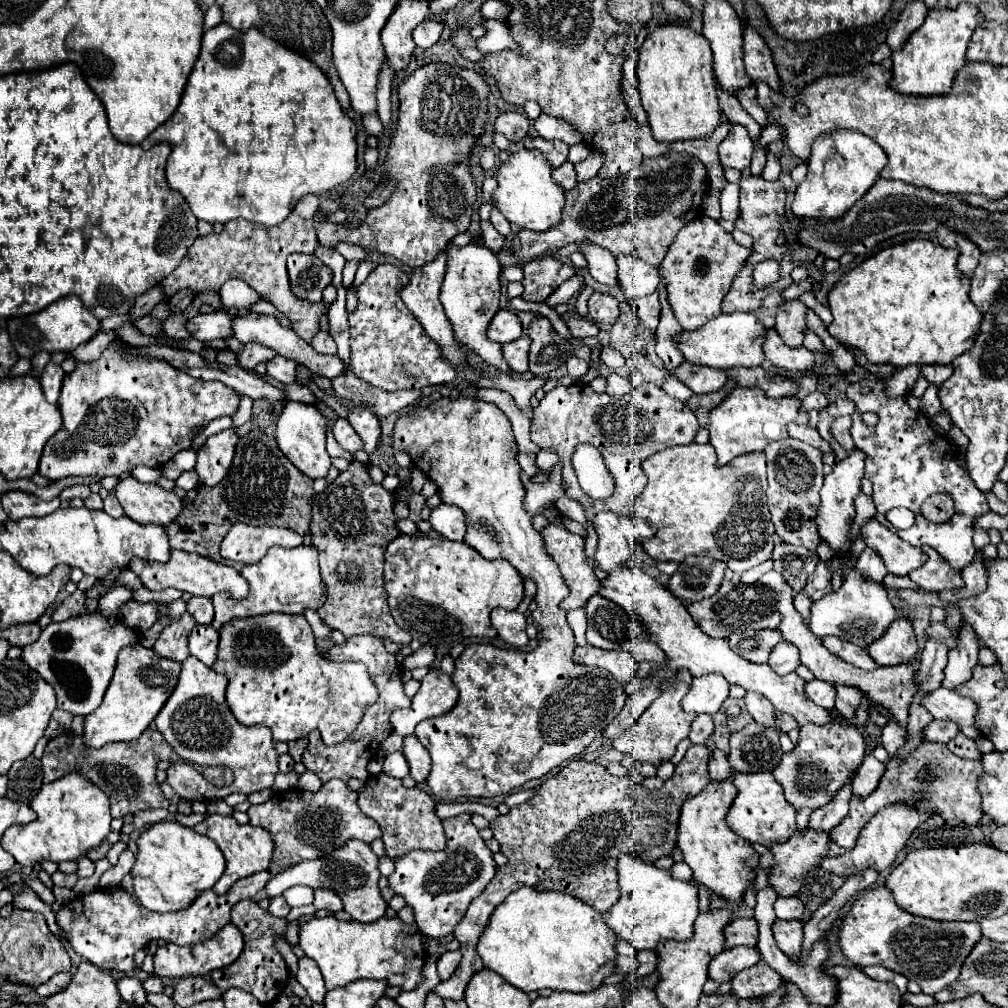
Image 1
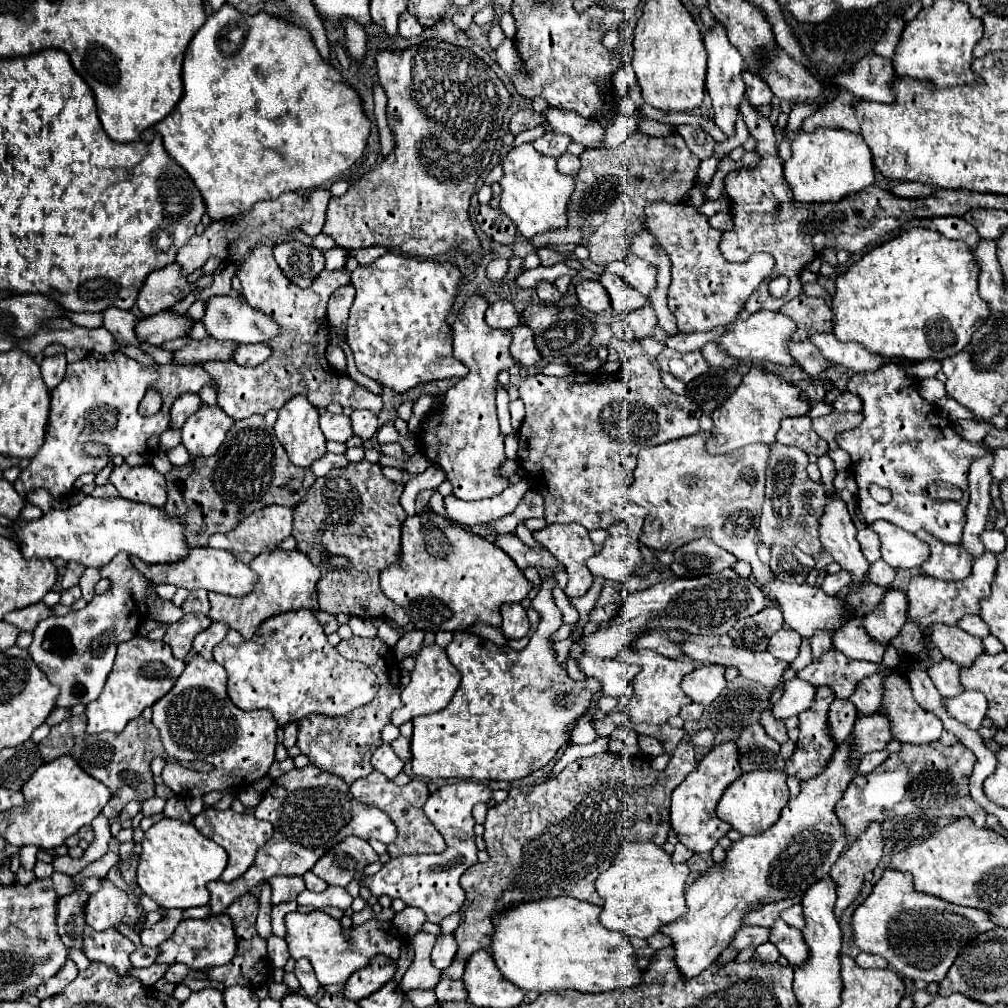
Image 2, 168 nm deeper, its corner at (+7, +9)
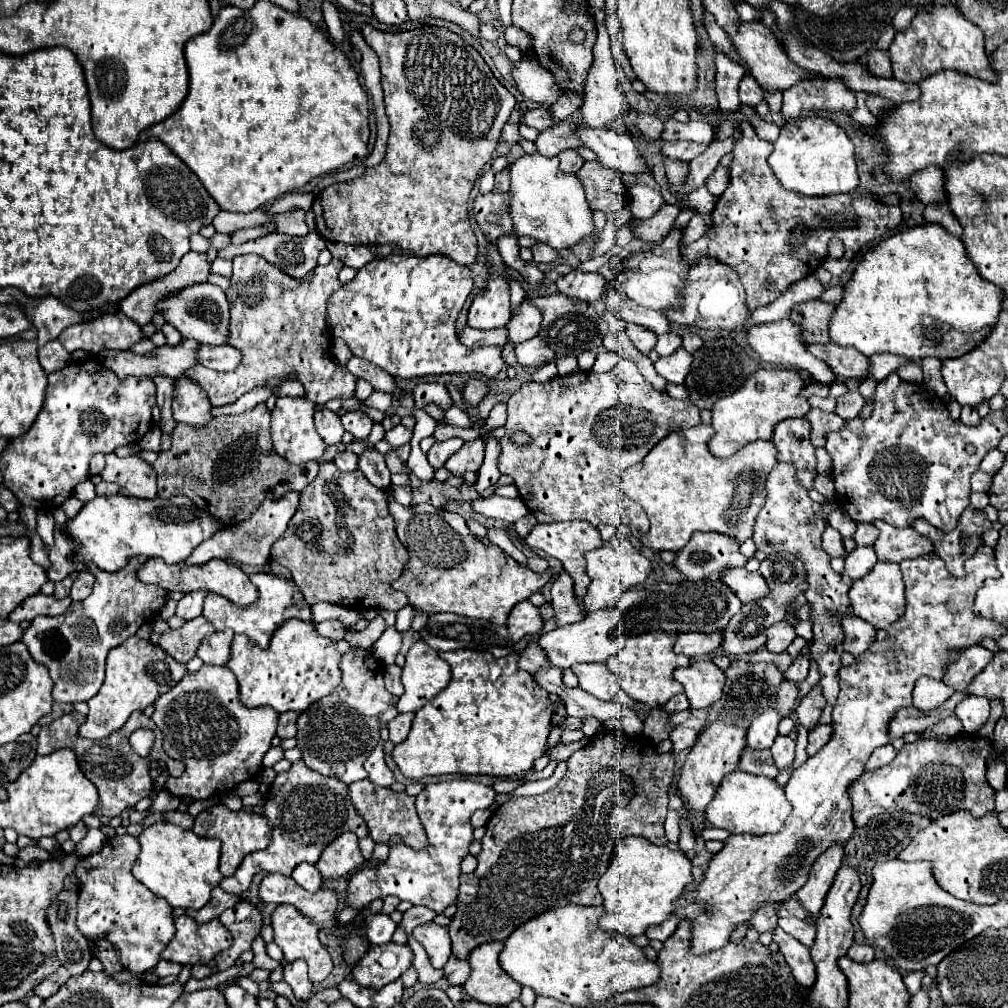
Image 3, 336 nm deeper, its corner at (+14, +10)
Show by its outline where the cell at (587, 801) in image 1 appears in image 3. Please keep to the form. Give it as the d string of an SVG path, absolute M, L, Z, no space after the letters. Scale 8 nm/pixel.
M616 728L616 730L604 730L598 732L594 738L588 740L586 746L582 746L580 750L576 750L570 756L568 762L568 772L564 774L564 778L550 788L544 794L538 796L518 796L508 800L504 806L500 806L492 818L488 820L488 828L486 828L486 836L482 838L482 852L476 856L478 858L478 868L472 874L462 874L460 876L460 894L458 894L458 910L448 926L450 930L450 938L452 938L452 952L458 958L466 958L476 946L484 944L484 942L492 942L492 940L506 940L518 926L526 924L530 918L546 912L546 910L554 910L558 906L568 906L568 904L580 904L580 906L602 906L602 896L596 888L598 878L606 872L608 860L610 860L610 844L614 846L618 840L634 834L634 836L642 836L658 846L666 846L668 838L664 834L664 820L668 814L668 790L674 778L674 754L658 754L656 746L652 746L644 736L626 736L624 730Z

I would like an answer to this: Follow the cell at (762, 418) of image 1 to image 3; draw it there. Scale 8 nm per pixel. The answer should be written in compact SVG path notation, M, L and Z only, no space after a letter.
M758 370L734 394L720 398L712 408L712 426L716 434L708 442L714 456L726 458L736 454L746 444L762 438L770 440L774 426L786 418L804 418L810 410L802 396L804 378L796 370Z

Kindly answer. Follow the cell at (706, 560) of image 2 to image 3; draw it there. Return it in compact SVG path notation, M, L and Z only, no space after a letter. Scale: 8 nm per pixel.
M696 532L688 546L676 554L674 566L688 580L718 576L726 568L744 566L748 558L740 552L740 542L726 534Z

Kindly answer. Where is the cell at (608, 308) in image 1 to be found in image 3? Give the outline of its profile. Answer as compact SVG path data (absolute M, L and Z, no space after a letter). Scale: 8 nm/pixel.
M572 270L566 276L560 276L556 280L556 286L562 294L586 302L596 302L600 300L606 280L598 272L582 272L582 270Z

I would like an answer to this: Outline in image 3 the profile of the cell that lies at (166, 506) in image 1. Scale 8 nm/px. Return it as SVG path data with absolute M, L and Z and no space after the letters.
M116 454L106 456L106 468L102 480L116 482L120 494L134 498L156 498L156 474L154 468L140 456L118 458Z

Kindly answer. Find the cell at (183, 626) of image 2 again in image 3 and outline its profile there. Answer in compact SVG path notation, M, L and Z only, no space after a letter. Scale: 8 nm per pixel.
M198 616L194 620L188 620L178 630L170 630L168 628L160 636L160 642L158 644L176 662L186 664L188 660L192 660L196 656L196 650L202 644L202 640L206 640L212 632L214 632L214 626L210 626L210 622L206 622L204 616Z

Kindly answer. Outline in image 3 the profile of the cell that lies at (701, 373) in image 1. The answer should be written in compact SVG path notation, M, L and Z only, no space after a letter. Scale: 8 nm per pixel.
M678 348L672 356L658 358L658 362L654 366L656 366L656 372L664 380L674 382L674 384L682 384L688 370L690 370L690 362L692 362L692 356L684 348Z

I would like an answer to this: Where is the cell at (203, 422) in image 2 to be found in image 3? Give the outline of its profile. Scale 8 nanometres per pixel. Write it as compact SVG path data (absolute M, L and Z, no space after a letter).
M178 378L174 380L174 420L186 422L190 426L204 426L210 422L210 408L206 392L190 378Z

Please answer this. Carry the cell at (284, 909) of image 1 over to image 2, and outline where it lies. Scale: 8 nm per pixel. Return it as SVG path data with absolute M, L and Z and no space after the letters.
M277 875L277 877L269 879L269 885L273 889L273 893L271 893L273 905L283 903L283 901L293 901L301 893L301 889L305 889L303 877L299 877L299 875L291 875L291 877Z

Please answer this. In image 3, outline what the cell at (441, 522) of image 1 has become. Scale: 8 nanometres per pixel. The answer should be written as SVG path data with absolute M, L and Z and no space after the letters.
M490 496L490 498L474 500L474 512L514 524L516 520L524 518L530 510L522 502L522 498L510 500L510 498L502 498L502 496Z

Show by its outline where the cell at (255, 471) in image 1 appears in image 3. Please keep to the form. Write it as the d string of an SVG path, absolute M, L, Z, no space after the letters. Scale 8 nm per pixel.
M256 404L236 416L212 418L210 426L202 426L202 430L178 424L172 448L160 452L152 466L158 474L158 498L186 494L204 512L230 526L250 518L266 498L302 490L318 474L318 462L294 466L274 452L266 404Z

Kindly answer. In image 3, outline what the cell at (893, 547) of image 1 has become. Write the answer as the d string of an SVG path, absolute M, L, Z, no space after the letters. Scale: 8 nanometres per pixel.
M874 522L874 526L880 530L874 550L882 562L902 562L906 558L918 558L934 550L932 542L914 528L894 528L886 522Z

